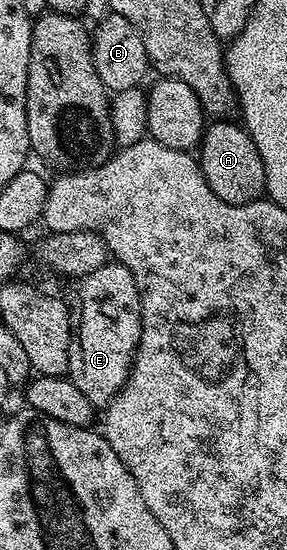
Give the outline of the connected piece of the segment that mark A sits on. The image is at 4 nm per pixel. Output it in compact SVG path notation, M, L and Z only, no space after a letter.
M221 118L206 127L199 145L201 173L211 186L211 190L223 202L243 206L253 204L266 195L263 158L251 138L251 134L240 123L232 124L232 119Z

